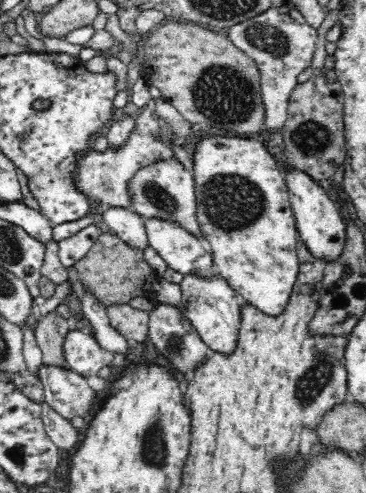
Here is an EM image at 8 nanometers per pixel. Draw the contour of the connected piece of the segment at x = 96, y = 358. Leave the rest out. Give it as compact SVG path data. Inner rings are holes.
M72 329L67 333L63 346L68 367L84 377L94 377L102 367L106 366L112 367L115 374L118 371L112 366L113 353L103 351L97 340L89 333Z

